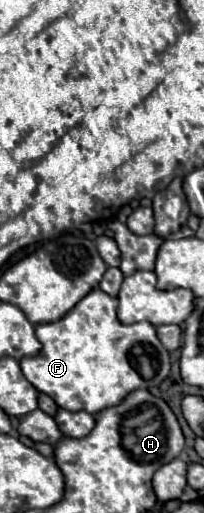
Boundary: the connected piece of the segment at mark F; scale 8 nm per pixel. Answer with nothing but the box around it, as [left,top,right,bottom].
[19,288,171,414]

